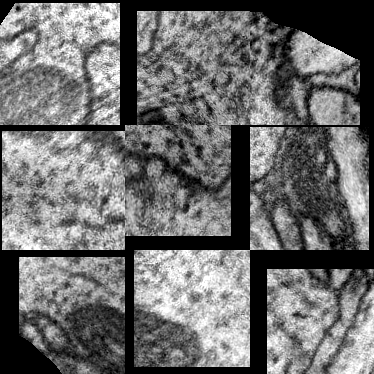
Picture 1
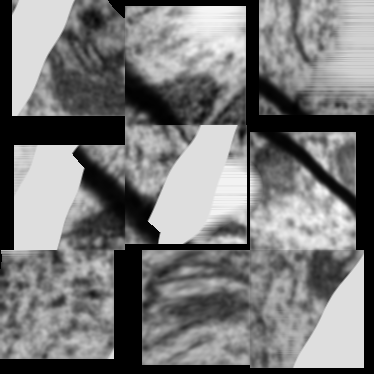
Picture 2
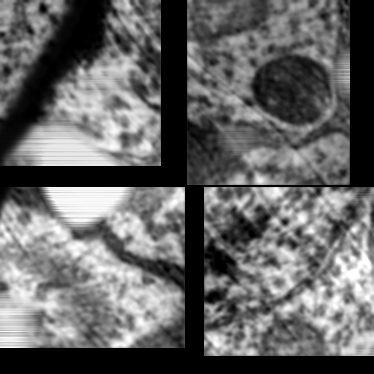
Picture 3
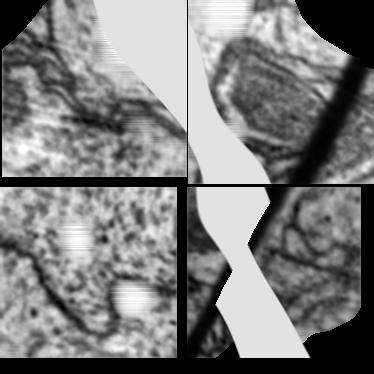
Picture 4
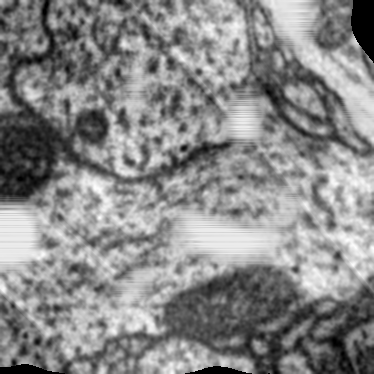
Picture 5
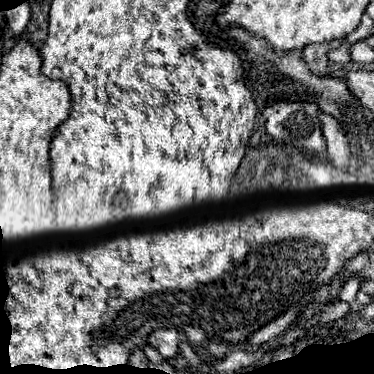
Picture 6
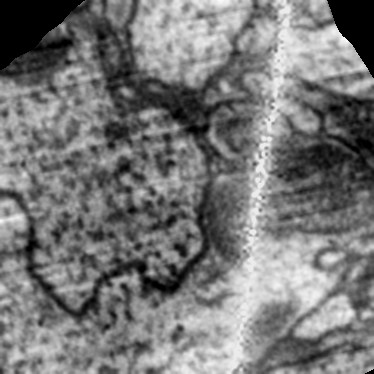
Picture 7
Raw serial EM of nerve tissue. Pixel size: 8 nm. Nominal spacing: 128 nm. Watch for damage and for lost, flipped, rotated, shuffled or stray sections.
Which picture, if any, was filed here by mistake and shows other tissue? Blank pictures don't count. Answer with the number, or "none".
3

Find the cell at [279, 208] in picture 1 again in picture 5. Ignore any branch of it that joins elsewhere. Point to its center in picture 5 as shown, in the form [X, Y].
[320, 128]

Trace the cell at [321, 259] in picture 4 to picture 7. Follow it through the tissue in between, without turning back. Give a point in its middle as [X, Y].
[341, 309]

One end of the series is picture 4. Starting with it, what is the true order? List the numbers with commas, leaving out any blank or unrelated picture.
4, 7, 6, 2, 1, 5

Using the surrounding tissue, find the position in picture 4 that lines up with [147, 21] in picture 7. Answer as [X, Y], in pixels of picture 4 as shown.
[71, 39]

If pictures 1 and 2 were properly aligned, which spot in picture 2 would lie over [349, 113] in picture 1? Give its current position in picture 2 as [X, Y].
[98, 14]

